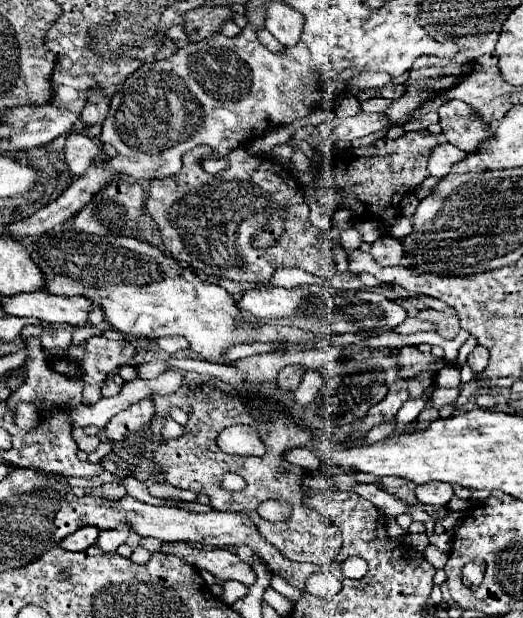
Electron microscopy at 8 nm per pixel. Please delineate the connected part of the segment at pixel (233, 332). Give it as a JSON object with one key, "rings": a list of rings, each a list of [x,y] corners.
{"rings":[[[51,229],[37,237],[29,247],[29,255],[35,265],[45,275],[45,291],[53,295],[81,295],[99,305],[105,313],[105,321],[125,335],[137,339],[159,339],[159,337],[175,337],[181,335],[191,343],[191,349],[199,353],[207,361],[229,363],[223,353],[239,343],[253,341],[291,341],[291,343],[311,343],[315,333],[305,333],[297,327],[289,325],[251,325],[243,323],[241,311],[237,309],[233,297],[219,285],[199,279],[191,269],[175,265],[161,249],[139,241],[131,235],[87,235],[83,231],[73,229]]]}

